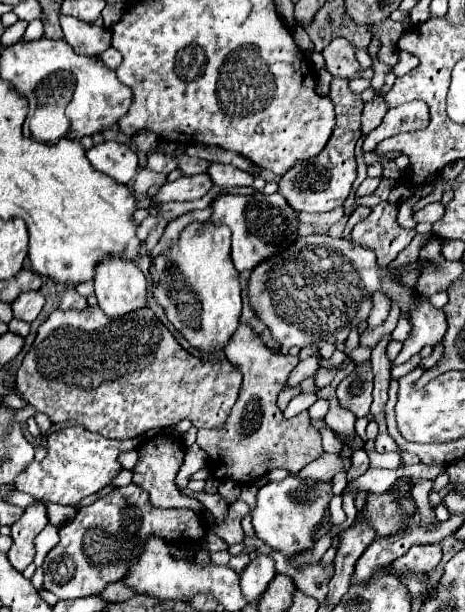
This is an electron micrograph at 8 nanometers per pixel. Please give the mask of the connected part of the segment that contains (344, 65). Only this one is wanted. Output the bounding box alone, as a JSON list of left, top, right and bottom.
[323,37,361,79]

